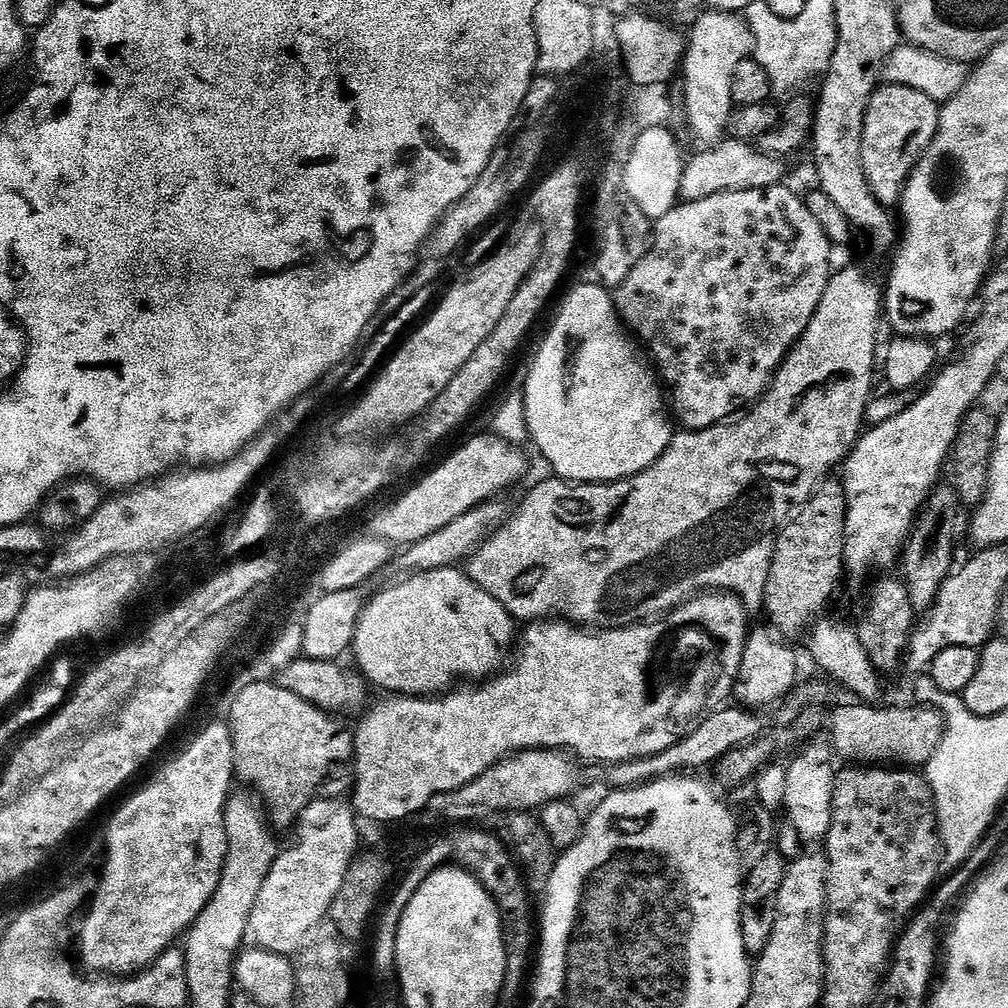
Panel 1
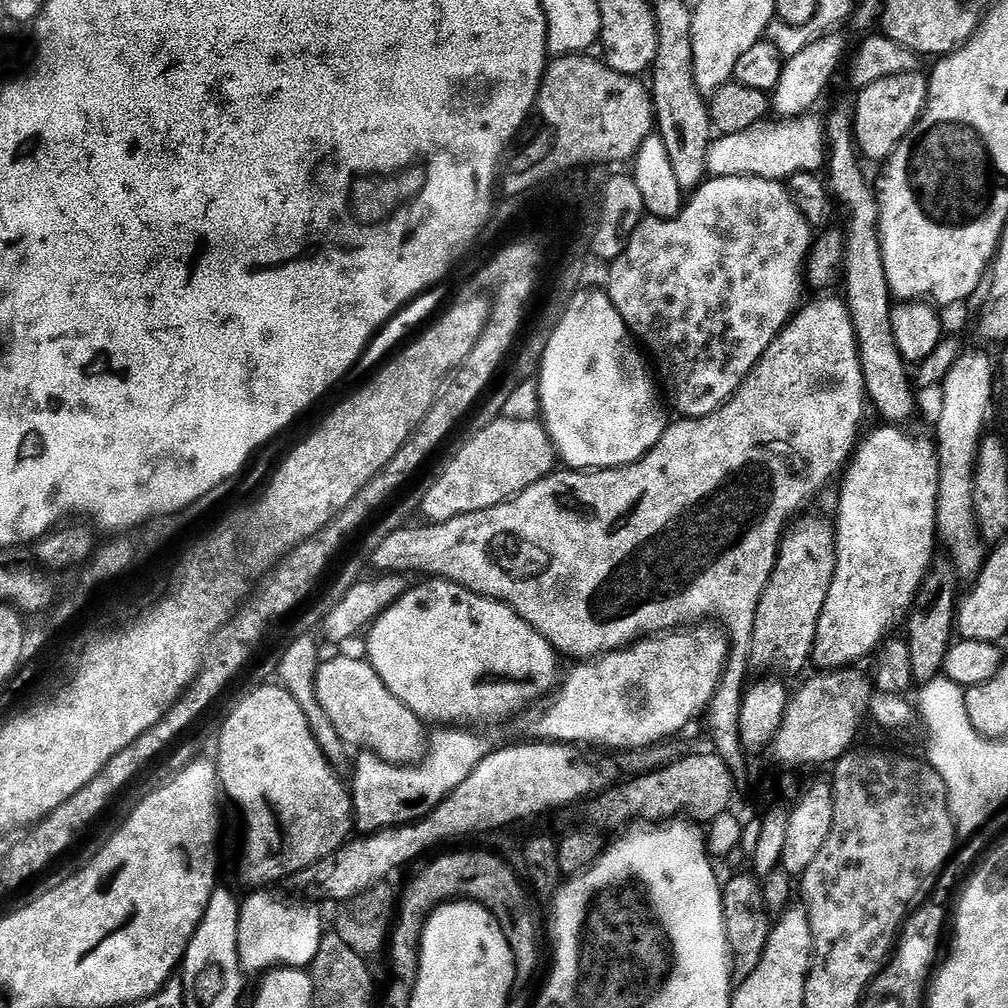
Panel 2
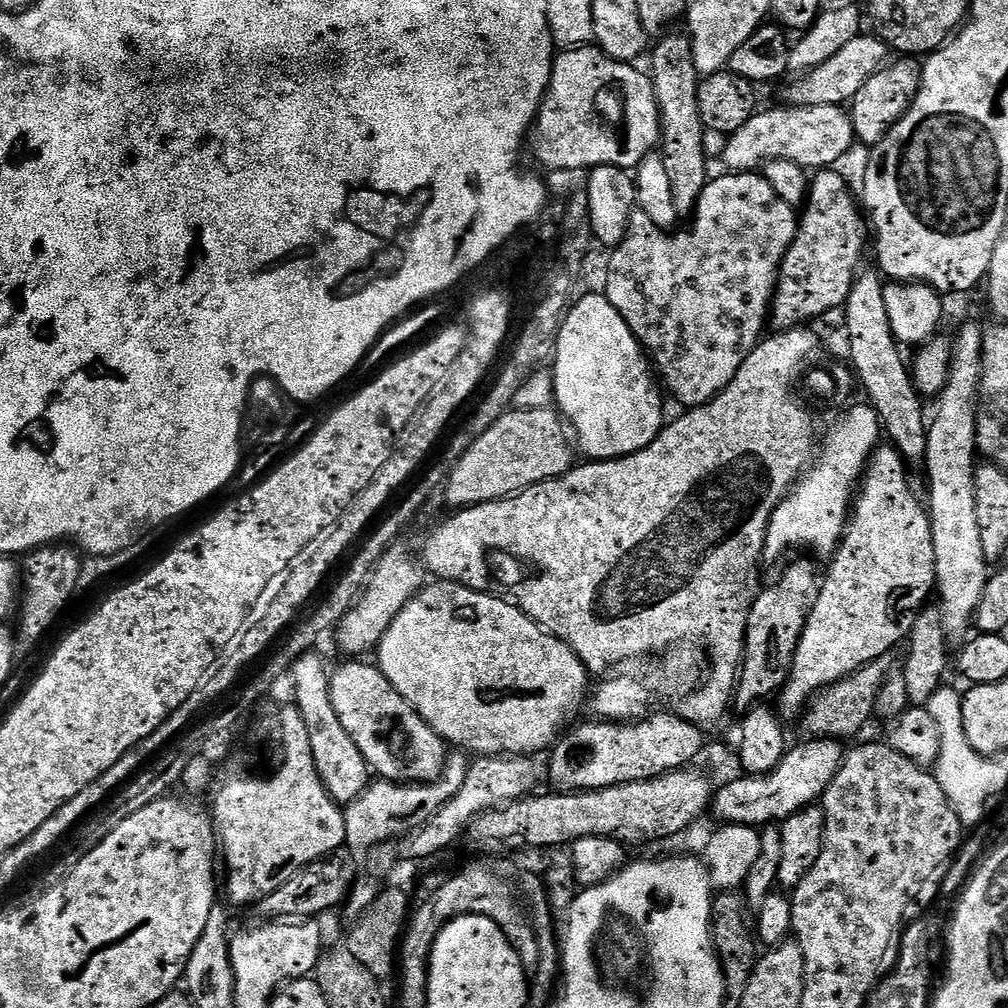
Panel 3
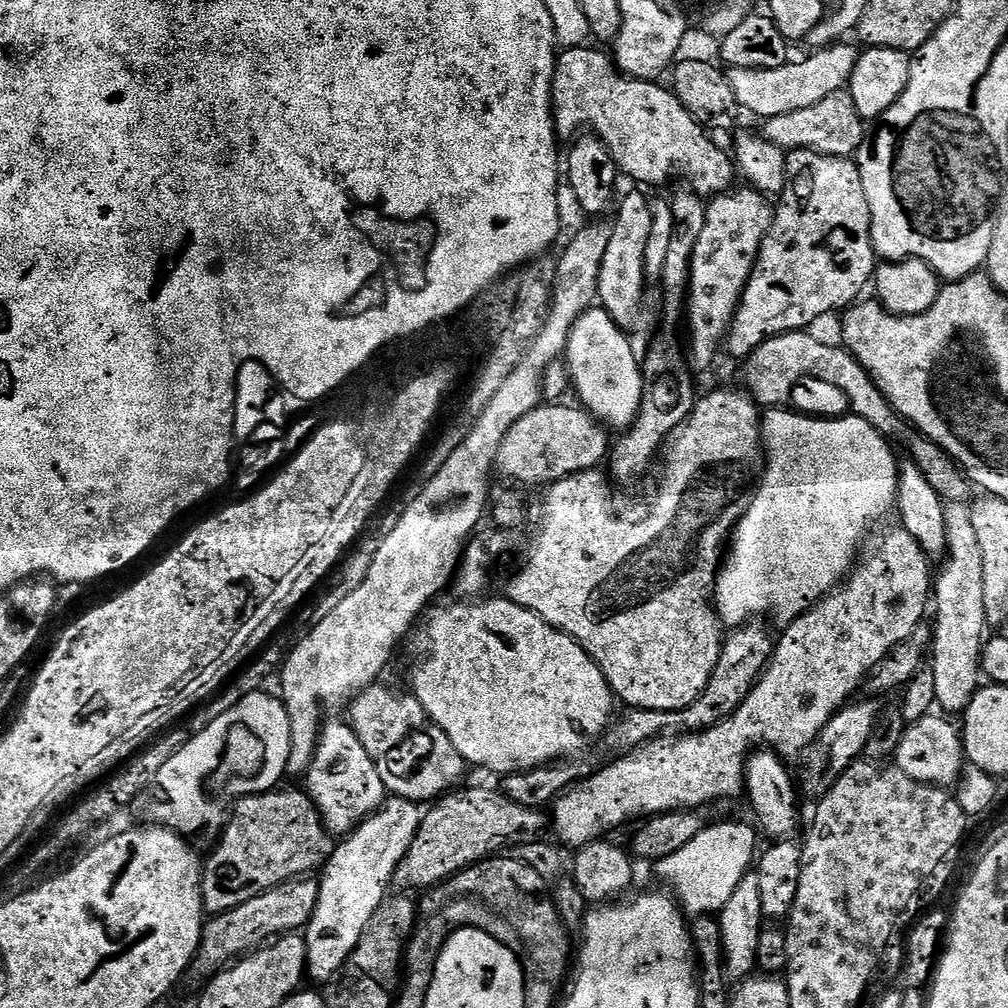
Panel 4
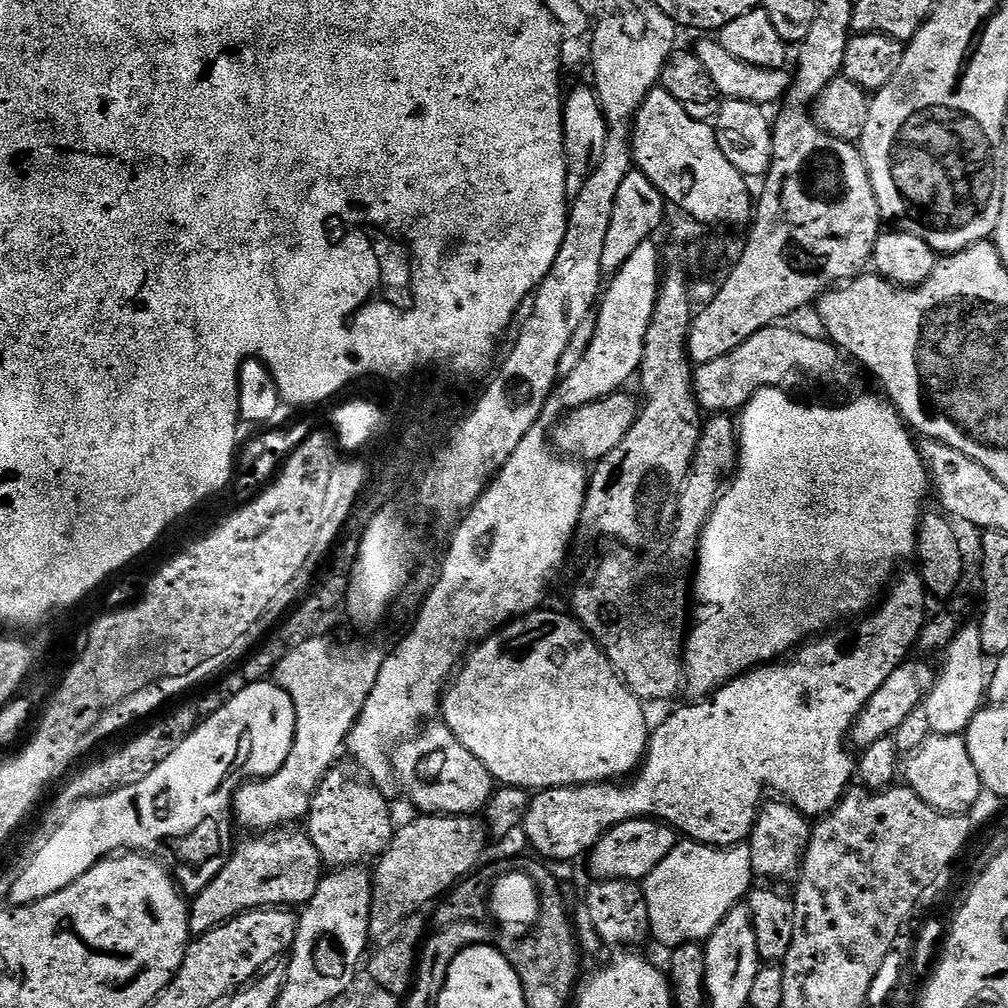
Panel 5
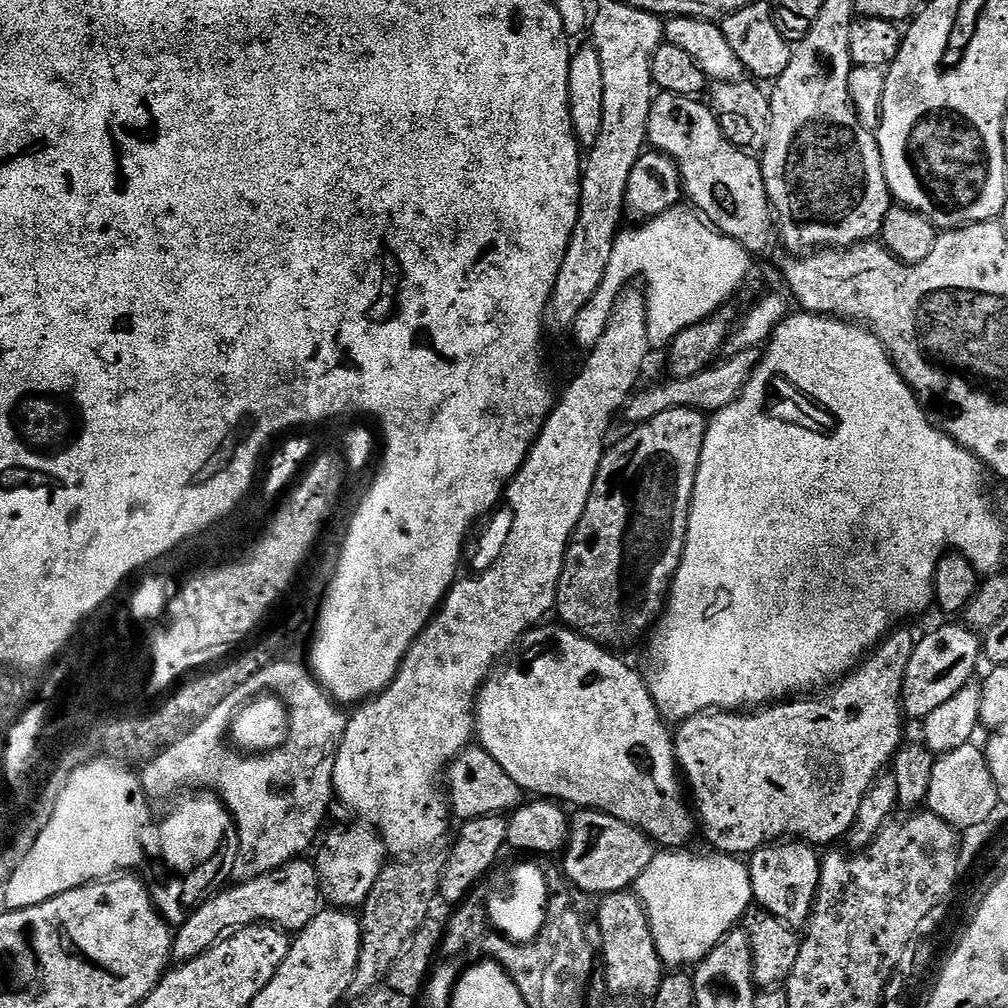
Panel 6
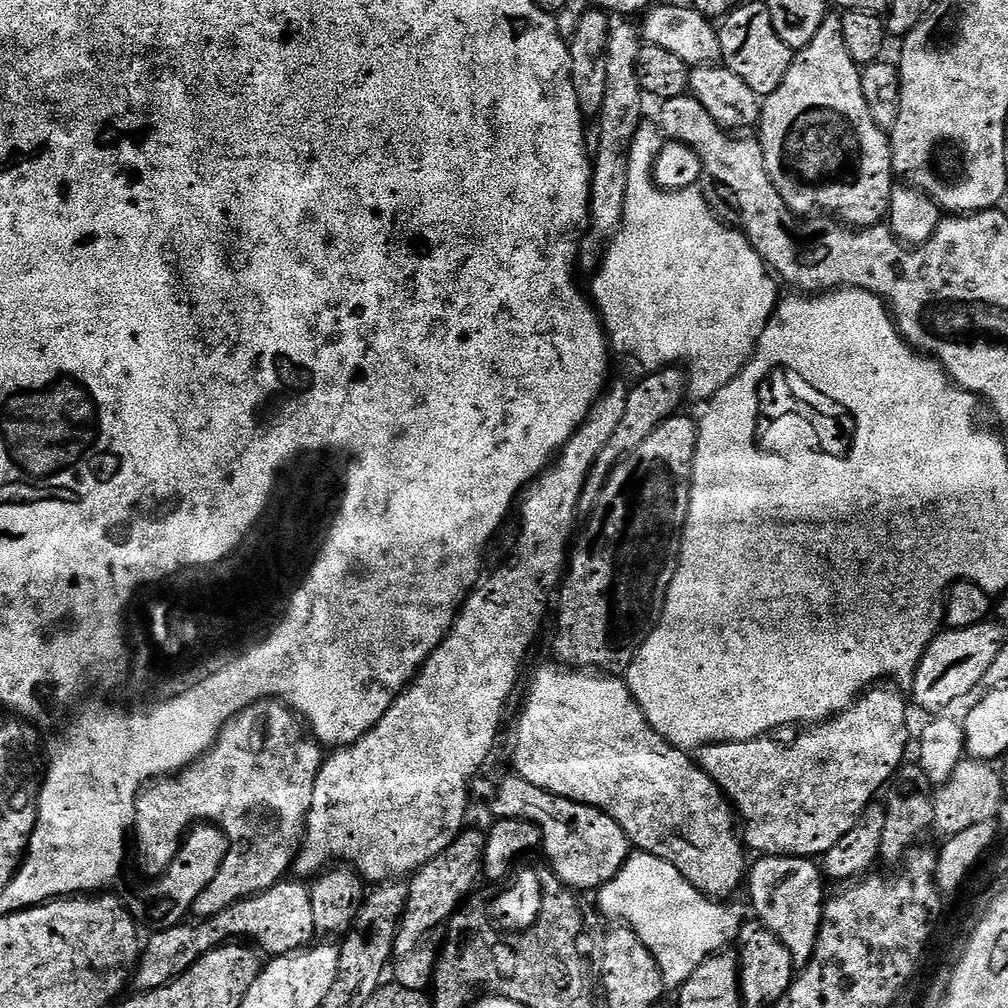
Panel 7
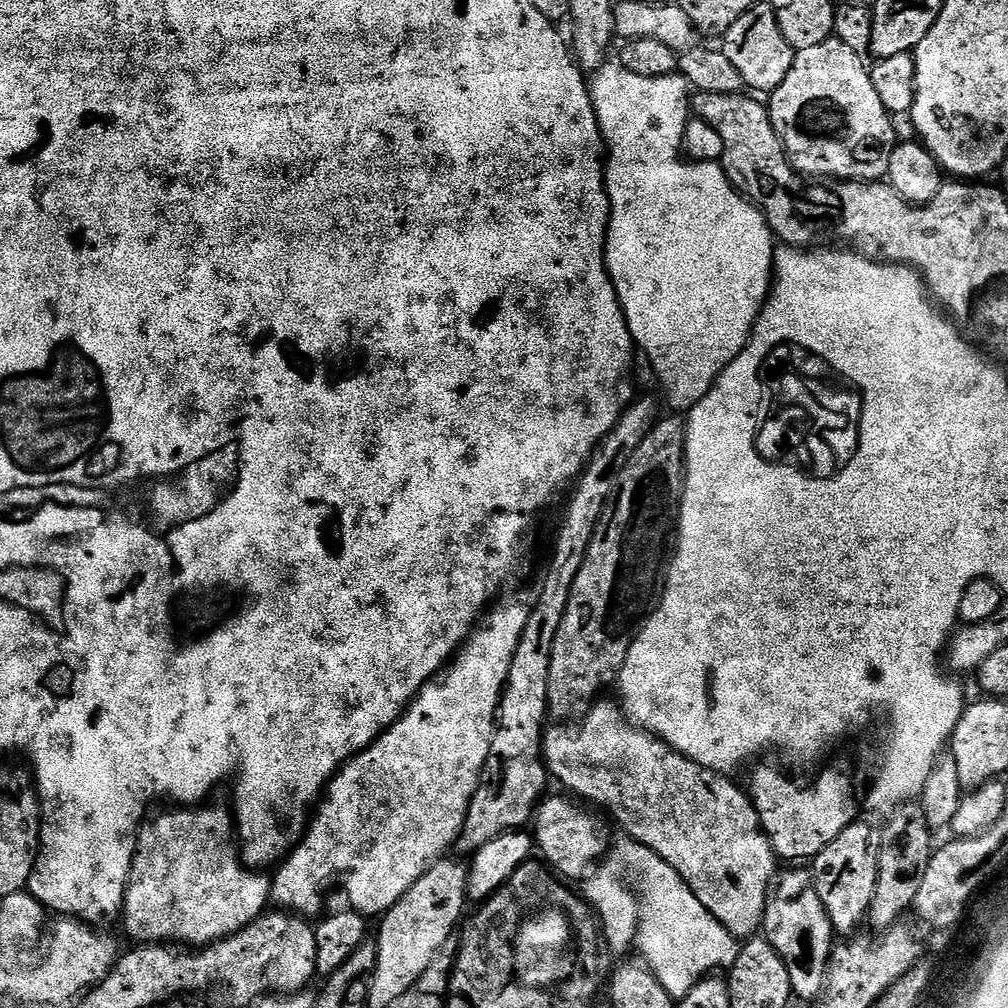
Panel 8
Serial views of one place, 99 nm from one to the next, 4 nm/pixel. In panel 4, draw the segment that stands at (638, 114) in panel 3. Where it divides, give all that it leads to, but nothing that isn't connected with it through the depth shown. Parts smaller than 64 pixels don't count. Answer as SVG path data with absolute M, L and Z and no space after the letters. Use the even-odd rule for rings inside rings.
M581 46L576 48L563 49L556 57L556 69L552 75L552 119L556 122L556 134L557 137L564 138L564 136L575 137L581 130L591 130L597 136L600 137L602 143L609 150L609 154L612 155L613 162L616 163L619 171L629 176L632 180L637 180L640 184L664 184L671 176L680 176L676 178L683 178L688 187L694 189L694 191L702 197L713 198L719 197L721 194L729 191L733 187L732 184L732 172L734 176L734 160L731 155L728 156L711 140L709 133L706 131L704 125L696 123L696 119L686 111L682 106L682 102L678 102L675 92L664 88L660 85L660 82L653 82L650 80L633 80L631 76L625 76L621 73L620 69L616 66L616 61L611 55L608 56L604 52L599 52L596 48L590 48L591 46Z

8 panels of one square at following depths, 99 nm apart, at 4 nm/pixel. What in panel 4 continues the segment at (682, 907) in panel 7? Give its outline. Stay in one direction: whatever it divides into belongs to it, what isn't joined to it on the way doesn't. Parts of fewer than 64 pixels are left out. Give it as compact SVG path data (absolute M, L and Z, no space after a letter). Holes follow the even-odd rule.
M709 823L693 840L686 842L682 850L670 854L655 865L657 874L669 884L667 887L689 917L699 918L719 913L726 902L730 902L730 894L738 890L738 882L742 882L742 878L753 867L757 855L757 829L749 824Z

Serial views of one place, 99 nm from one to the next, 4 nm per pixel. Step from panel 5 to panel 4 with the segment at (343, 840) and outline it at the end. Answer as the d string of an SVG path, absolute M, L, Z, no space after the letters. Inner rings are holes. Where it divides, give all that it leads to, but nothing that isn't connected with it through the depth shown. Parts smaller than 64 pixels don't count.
M331 720L321 727L320 741L316 743L312 765L306 773L306 795L319 810L329 833L343 838L383 806L386 789L382 774L378 774L378 766L374 766L370 754L366 754L366 746L362 746L351 723Z

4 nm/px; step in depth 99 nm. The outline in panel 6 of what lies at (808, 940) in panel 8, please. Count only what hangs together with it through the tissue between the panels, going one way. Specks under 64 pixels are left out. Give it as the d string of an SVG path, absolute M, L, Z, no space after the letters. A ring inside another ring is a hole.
M777 842L751 853L747 861L753 901L795 930L807 925L812 912L820 881L821 857L816 852L813 845L803 842Z

